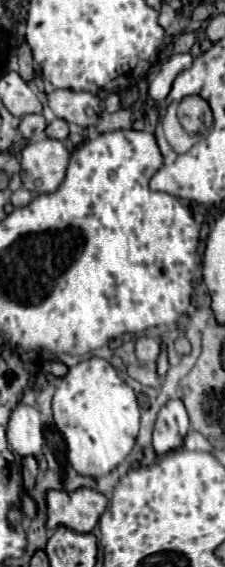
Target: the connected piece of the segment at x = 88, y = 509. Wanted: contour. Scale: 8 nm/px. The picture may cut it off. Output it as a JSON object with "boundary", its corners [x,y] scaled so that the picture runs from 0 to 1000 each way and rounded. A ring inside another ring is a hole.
{"boundary":[[[351,861],[351,868],[218,864],[200,928],[236,935],[280,924],[333,938],[404,938],[467,896],[476,878],[404,861]]]}

